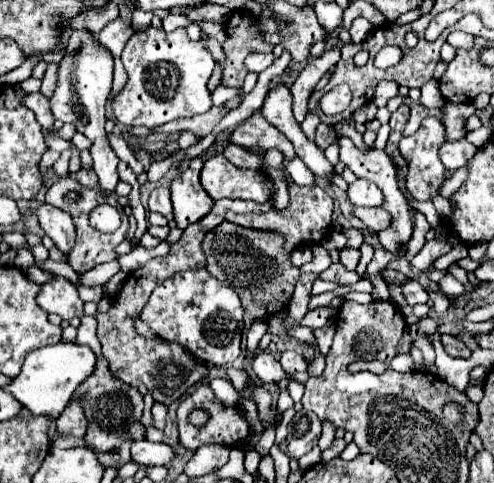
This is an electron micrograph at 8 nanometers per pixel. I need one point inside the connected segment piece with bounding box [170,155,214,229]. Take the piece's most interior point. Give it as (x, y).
(191, 202)

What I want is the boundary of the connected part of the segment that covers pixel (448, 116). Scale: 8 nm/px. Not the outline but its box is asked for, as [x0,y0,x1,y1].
[442,103,476,141]

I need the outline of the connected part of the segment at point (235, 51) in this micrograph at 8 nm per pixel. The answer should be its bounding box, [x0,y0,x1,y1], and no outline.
[224,9,272,109]

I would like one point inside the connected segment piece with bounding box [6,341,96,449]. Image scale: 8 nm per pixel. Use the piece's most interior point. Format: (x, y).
(51, 374)

